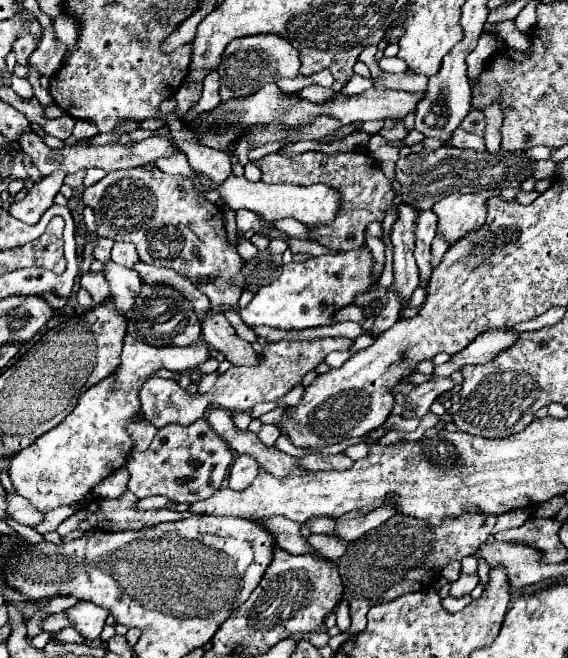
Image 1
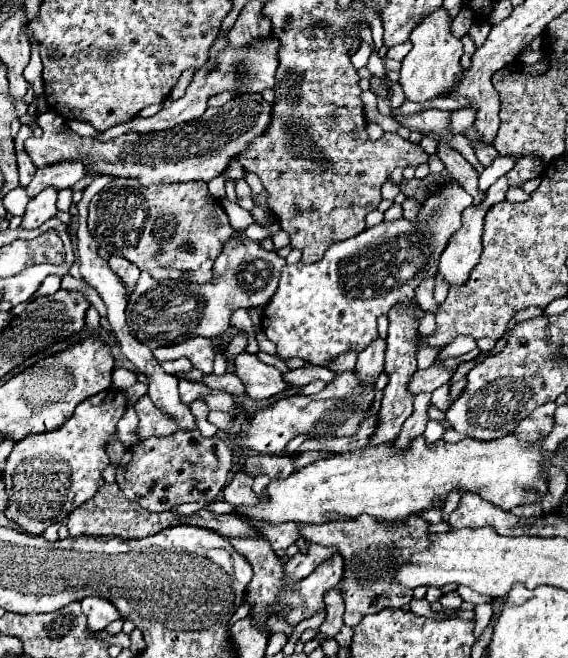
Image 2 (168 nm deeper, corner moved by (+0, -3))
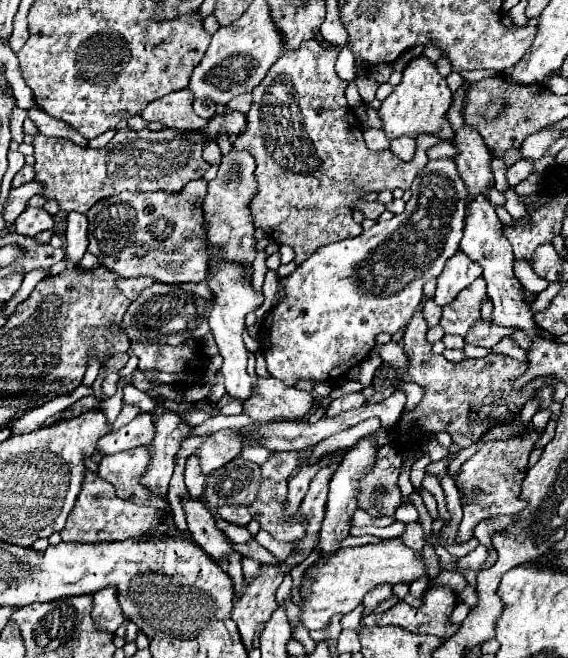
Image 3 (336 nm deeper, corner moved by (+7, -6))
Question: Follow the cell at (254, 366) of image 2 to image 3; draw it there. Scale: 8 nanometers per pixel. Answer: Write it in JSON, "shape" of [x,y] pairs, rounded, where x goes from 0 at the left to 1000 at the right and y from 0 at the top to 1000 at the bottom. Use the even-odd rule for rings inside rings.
{"shape":[[[479,570],[451,573],[444,600],[430,609],[430,631],[447,640],[482,640],[482,637],[525,637],[535,634],[553,606],[542,594],[525,594],[486,579]]]}

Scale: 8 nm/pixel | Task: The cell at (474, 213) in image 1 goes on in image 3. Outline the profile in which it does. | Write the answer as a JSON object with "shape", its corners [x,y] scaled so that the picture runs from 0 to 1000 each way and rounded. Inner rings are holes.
{"shape":[[[803,381],[803,388],[796,388],[785,397],[785,406],[771,421],[764,457],[775,467],[782,467],[785,460],[792,460],[817,436],[824,436],[845,418],[849,418],[845,403],[838,403],[831,394],[817,391],[813,381]]]}

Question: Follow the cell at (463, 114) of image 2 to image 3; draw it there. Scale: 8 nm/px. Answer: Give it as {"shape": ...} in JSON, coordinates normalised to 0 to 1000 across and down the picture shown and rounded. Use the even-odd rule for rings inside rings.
{"shape":[[[553,59],[535,62],[535,68],[528,68],[521,78],[504,78],[479,99],[465,123],[444,138],[447,153],[437,169],[437,199],[408,217],[412,226],[433,226],[451,242],[447,269],[454,275],[454,293],[440,309],[447,342],[461,345],[486,369],[511,372],[521,381],[525,403],[567,372],[634,357],[637,342],[620,333],[620,312],[651,290],[694,284],[722,287],[732,263],[739,263],[739,257],[746,257],[754,248],[750,229],[775,217],[768,208],[732,208],[732,236],[725,245],[708,245],[687,226],[648,226],[637,211],[637,187],[609,153],[613,126],[595,117],[588,96],[592,78],[563,71],[563,65]]]}

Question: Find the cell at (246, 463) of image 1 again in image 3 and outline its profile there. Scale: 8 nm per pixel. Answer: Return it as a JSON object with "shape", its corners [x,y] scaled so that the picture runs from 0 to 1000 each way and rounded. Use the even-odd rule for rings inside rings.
{"shape":[[[391,767],[384,774],[384,783],[415,798],[437,798],[444,792],[444,783],[437,780],[437,771],[430,767]]]}

